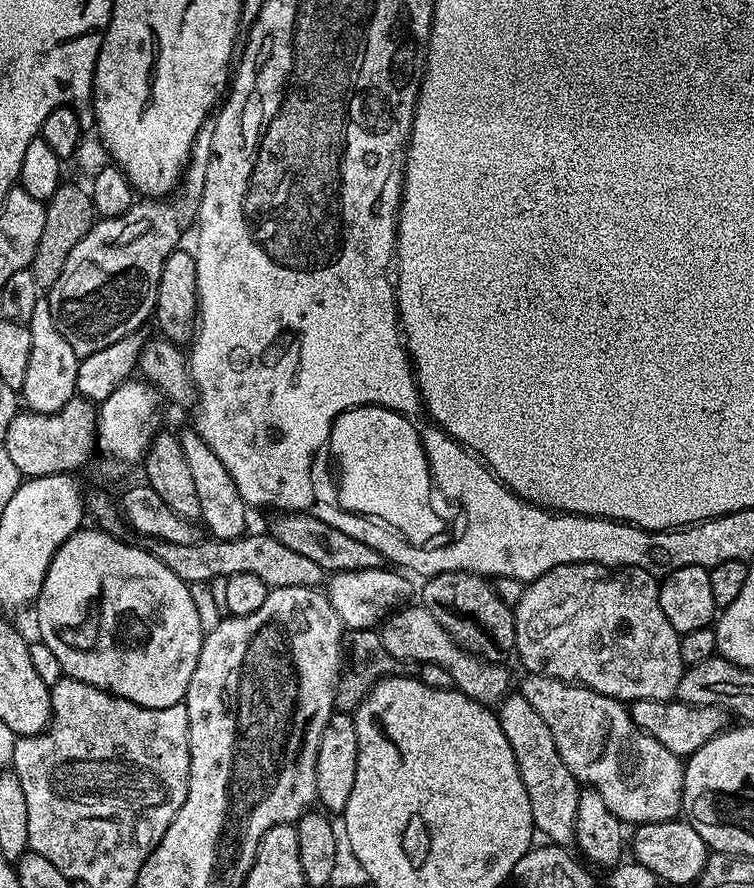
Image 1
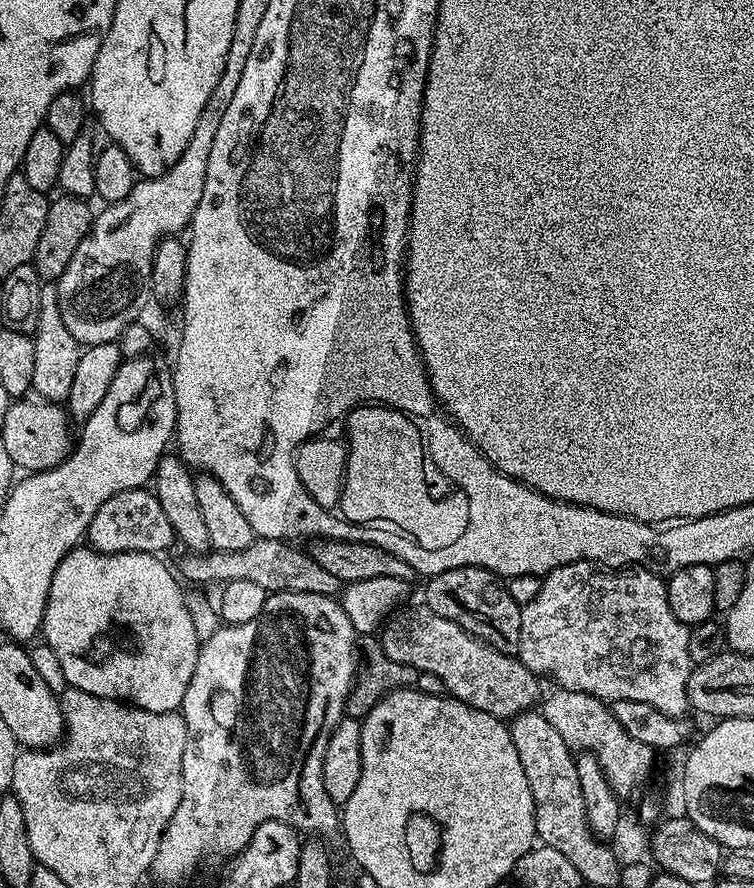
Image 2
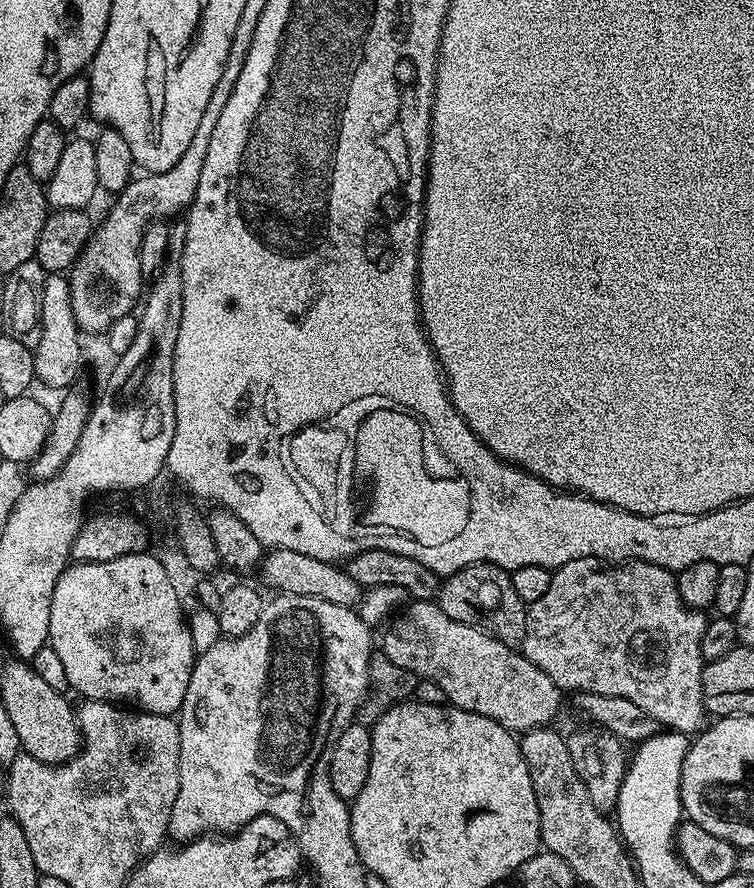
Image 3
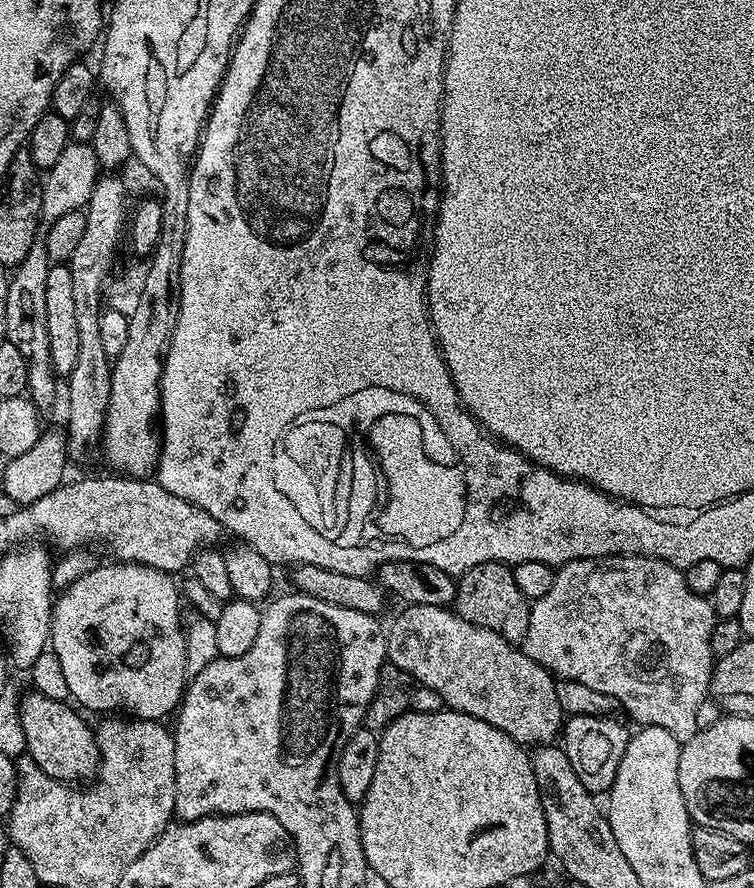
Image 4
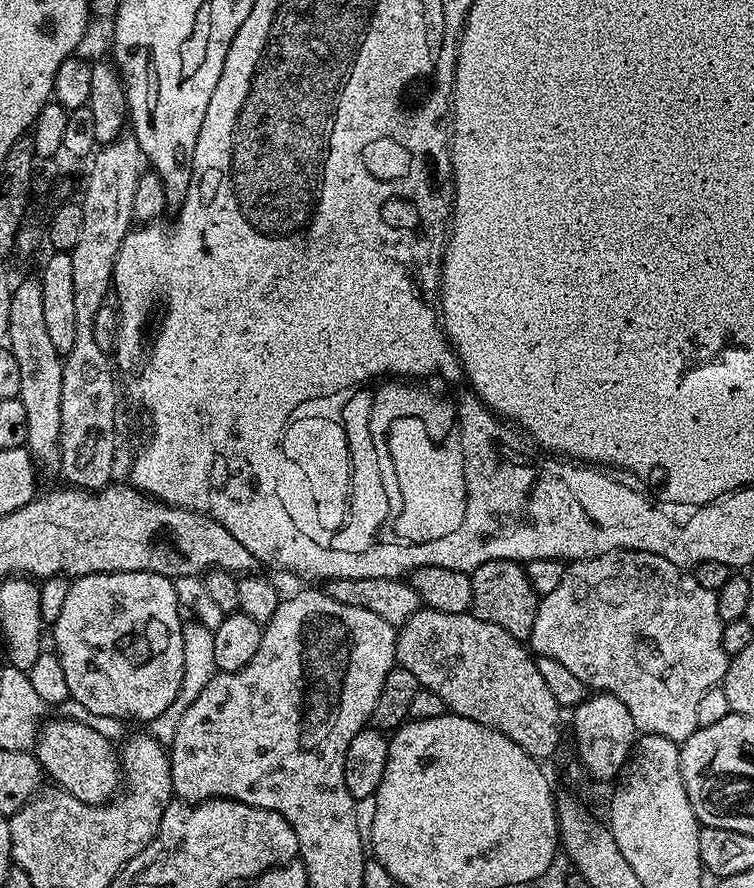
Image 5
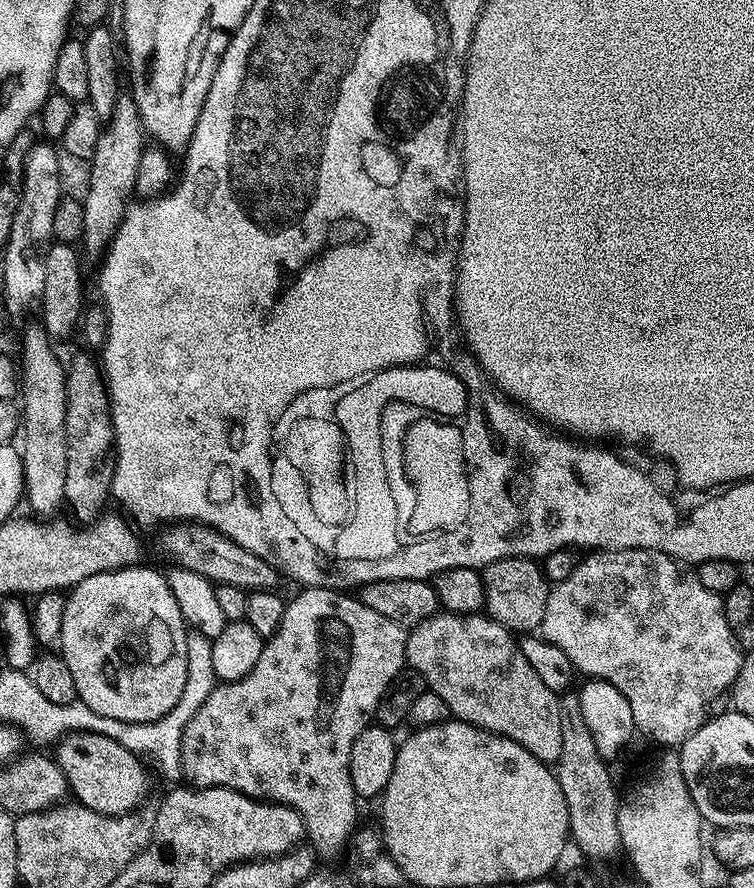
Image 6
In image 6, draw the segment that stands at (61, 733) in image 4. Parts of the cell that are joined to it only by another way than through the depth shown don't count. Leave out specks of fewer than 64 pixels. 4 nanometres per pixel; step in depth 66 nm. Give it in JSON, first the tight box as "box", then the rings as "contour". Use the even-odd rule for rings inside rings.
{"box":[54,732,146,816],"contour":[[[70,732],[55,745],[54,759],[68,780],[75,803],[83,808],[107,816],[126,816],[141,807],[146,792],[145,763],[122,742],[93,732]]]}

